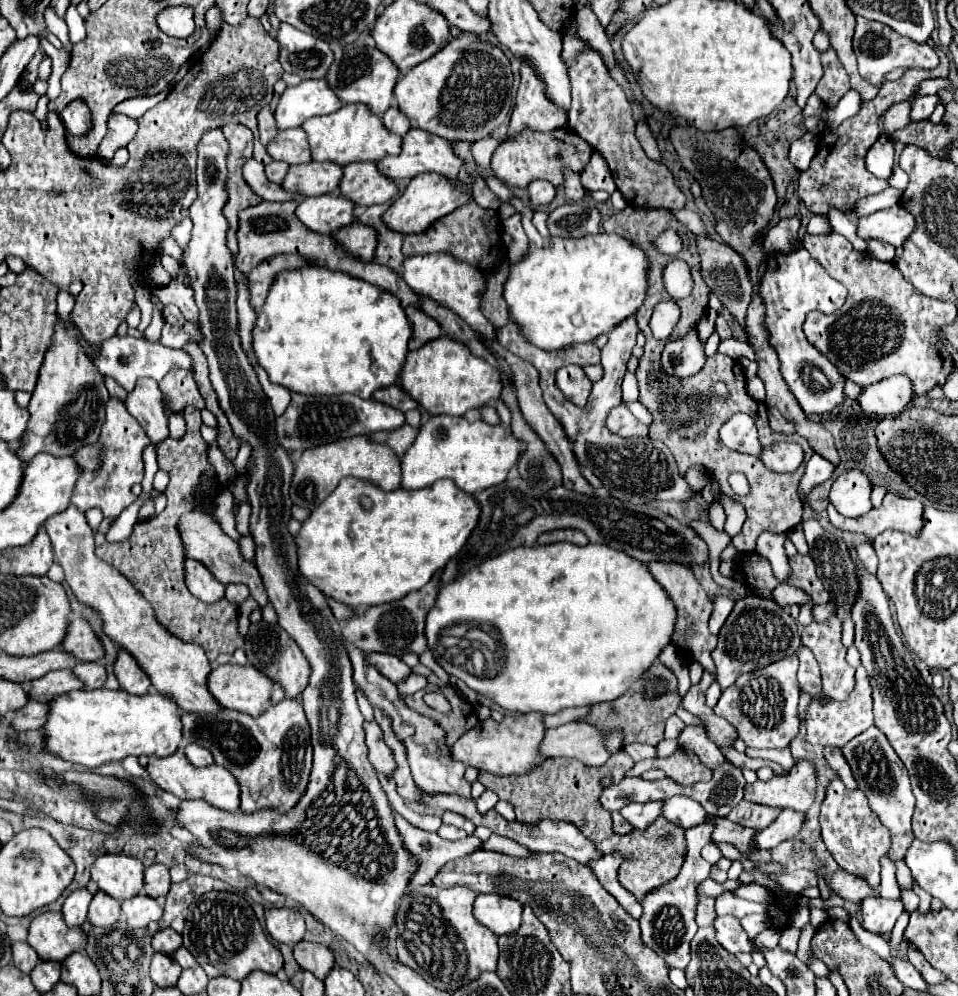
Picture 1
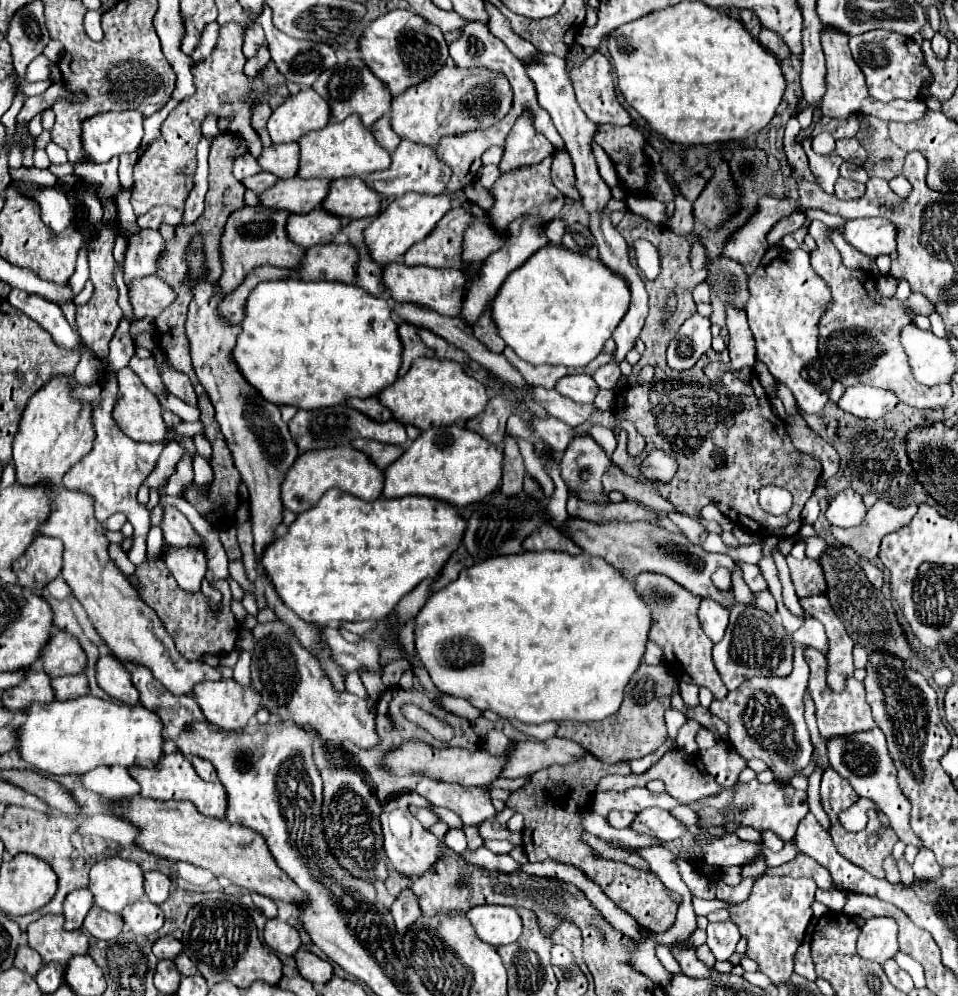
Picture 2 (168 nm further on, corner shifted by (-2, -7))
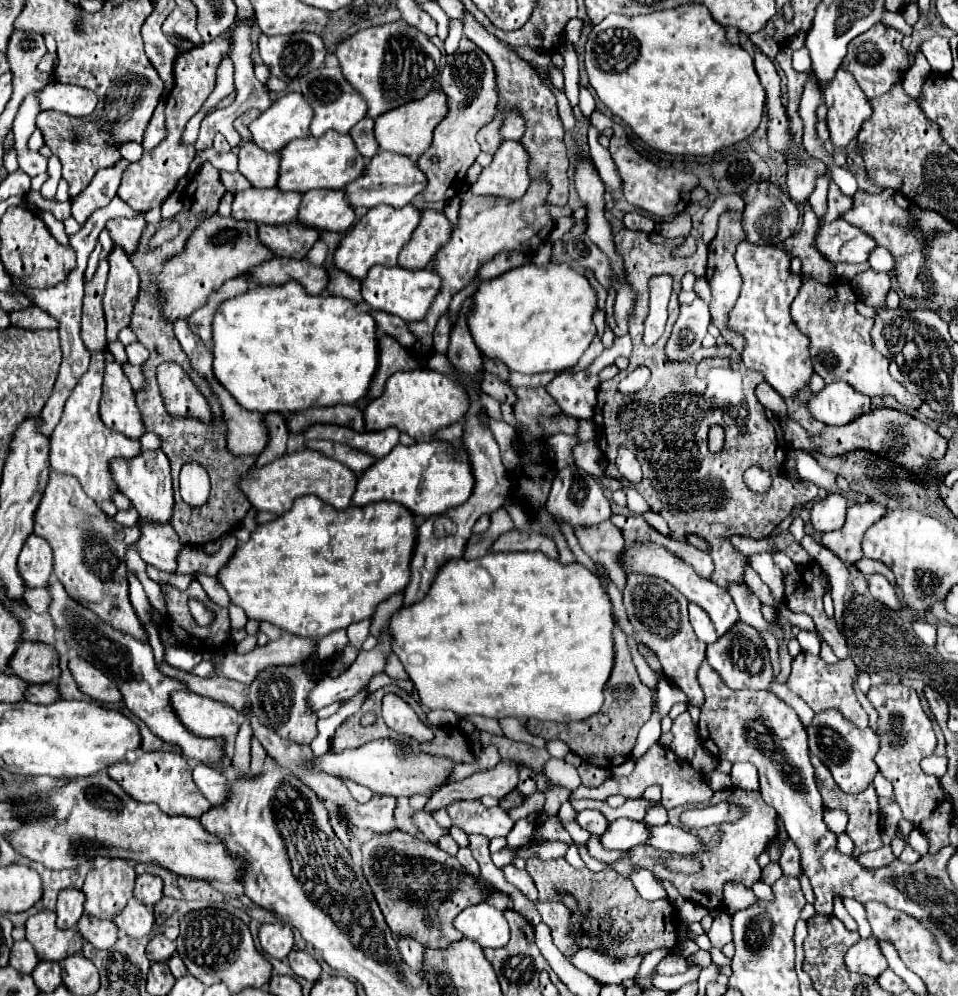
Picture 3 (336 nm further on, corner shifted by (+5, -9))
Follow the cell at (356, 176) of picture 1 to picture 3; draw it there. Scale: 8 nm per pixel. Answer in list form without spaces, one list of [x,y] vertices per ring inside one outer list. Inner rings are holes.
[[[308,191],[302,197],[298,221],[326,231],[346,231],[354,225],[356,213],[346,203],[344,191]]]

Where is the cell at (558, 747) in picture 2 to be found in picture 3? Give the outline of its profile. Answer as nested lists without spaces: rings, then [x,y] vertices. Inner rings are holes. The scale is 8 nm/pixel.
[[[502,759],[494,769],[472,773],[470,777],[462,781],[454,781],[444,785],[440,791],[436,791],[430,801],[426,803],[426,811],[444,809],[450,801],[456,799],[482,799],[484,795],[492,795],[496,799],[502,799],[514,787],[518,785],[518,769],[520,763],[512,759]]]

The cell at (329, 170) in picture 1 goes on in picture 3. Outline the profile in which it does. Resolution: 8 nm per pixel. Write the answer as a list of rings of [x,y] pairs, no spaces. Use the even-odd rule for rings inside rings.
[[[278,187],[270,189],[248,189],[234,195],[232,217],[246,219],[256,223],[280,225],[294,221],[298,217],[302,195],[298,193],[284,193]]]

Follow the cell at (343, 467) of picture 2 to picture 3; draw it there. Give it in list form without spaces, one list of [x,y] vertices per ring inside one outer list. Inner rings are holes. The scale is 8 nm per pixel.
[[[304,449],[296,453],[286,453],[280,459],[256,469],[254,473],[248,471],[240,479],[240,489],[258,511],[270,511],[282,515],[290,511],[294,499],[302,495],[316,495],[334,509],[348,509],[352,505],[350,495],[354,495],[354,483],[358,483],[358,475],[350,471],[350,467],[330,457],[324,457],[314,449]]]

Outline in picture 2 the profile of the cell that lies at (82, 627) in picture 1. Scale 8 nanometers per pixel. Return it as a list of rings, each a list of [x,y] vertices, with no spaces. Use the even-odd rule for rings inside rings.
[[[53,631],[47,645],[41,649],[39,659],[49,677],[75,675],[85,669],[85,653],[77,639],[65,631]]]

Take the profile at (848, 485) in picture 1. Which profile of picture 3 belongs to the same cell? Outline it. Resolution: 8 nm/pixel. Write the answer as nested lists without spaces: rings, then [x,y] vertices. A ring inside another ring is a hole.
[[[828,495],[814,503],[810,519],[814,529],[826,533],[846,523],[846,511],[848,511],[848,499],[844,495]]]

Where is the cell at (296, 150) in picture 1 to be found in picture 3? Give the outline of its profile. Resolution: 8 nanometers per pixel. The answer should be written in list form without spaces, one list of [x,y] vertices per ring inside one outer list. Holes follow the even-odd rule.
[[[244,143],[238,151],[238,169],[252,183],[252,187],[266,189],[278,183],[280,153],[262,151],[256,143]]]

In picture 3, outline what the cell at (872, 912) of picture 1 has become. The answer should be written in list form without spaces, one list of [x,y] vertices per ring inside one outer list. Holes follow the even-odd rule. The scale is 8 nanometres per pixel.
[[[868,937],[868,939],[860,939],[858,943],[854,943],[846,951],[846,967],[856,973],[878,977],[888,967],[888,961],[880,951],[878,939]]]

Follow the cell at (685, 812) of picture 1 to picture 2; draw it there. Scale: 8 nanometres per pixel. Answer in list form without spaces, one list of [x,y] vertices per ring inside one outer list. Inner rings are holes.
[[[645,809],[635,815],[635,821],[631,823],[631,829],[637,833],[655,837],[659,841],[673,841],[685,833],[685,825],[679,823],[669,811],[665,809]]]

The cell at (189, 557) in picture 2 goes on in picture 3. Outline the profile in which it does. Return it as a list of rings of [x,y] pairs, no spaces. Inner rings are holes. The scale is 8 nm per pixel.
[[[140,519],[142,537],[136,543],[144,563],[158,567],[166,573],[176,573],[176,559],[182,551],[178,543],[178,533],[170,525],[154,525],[146,519]]]

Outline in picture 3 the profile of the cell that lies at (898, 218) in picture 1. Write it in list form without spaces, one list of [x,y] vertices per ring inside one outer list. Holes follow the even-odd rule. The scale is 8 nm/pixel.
[[[836,219],[834,223],[820,227],[816,235],[816,247],[832,263],[864,263],[876,249],[876,243],[858,227],[846,223],[844,219]]]

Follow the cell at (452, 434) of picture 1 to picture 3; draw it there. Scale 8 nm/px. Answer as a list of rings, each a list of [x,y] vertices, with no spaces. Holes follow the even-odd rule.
[[[424,441],[414,445],[396,445],[386,457],[378,459],[370,469],[366,469],[358,479],[358,487],[352,503],[362,507],[376,501],[394,501],[408,507],[414,515],[430,517],[430,515],[440,515],[450,507],[458,507],[466,503],[466,499],[472,495],[472,489],[474,489],[474,475],[470,471],[470,455],[466,455],[464,451],[464,455],[460,457],[458,451],[444,441]]]

